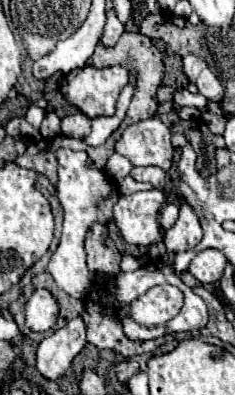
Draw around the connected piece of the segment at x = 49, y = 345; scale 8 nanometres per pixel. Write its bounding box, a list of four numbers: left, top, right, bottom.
[36,317,86,379]

